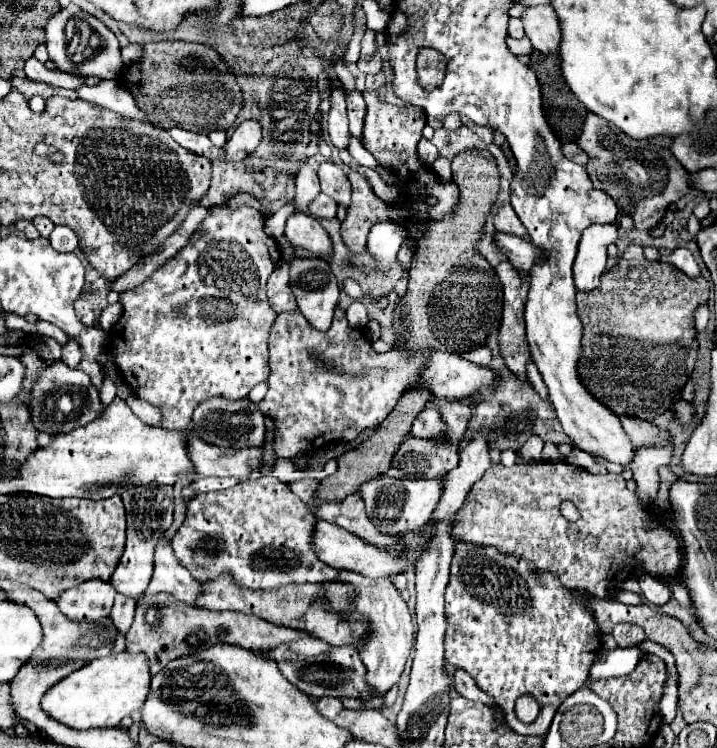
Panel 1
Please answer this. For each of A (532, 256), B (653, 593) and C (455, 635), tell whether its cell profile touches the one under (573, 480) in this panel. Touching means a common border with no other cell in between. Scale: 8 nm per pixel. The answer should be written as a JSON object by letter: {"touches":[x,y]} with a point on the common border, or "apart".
{"A":"apart","B":{"touches":[653,576]},"C":{"touches":[522,559]}}

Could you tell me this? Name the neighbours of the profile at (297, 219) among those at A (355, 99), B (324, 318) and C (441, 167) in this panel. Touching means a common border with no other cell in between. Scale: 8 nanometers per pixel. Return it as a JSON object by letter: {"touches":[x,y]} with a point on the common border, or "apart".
{"A":"apart","B":{"touches":[289,241]},"C":"apart"}

